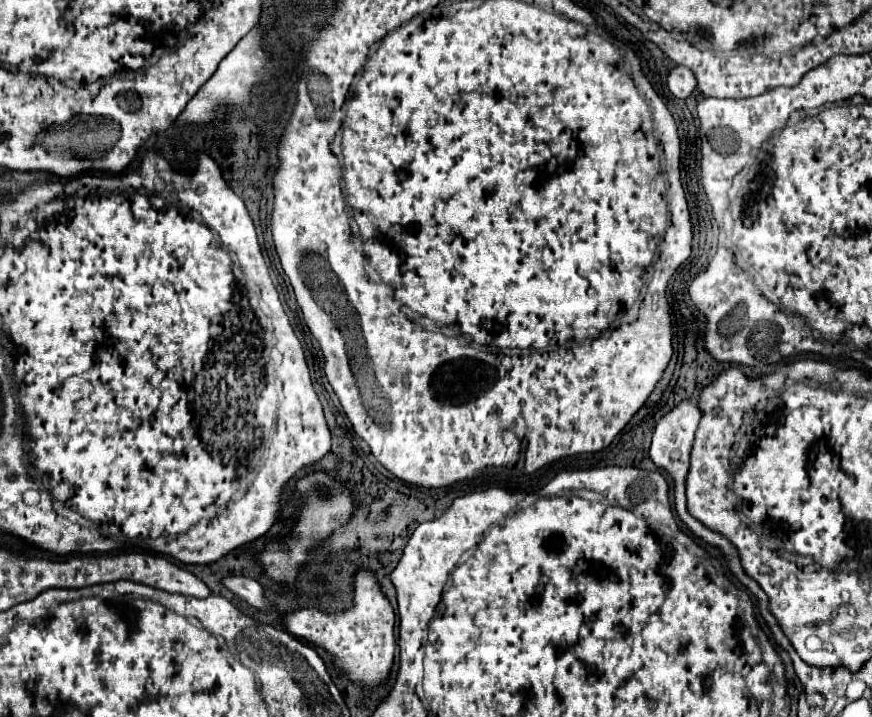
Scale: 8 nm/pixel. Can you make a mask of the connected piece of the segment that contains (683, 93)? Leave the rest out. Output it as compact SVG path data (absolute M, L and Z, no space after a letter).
M676 65L674 69L670 69L670 73L666 77L666 83L668 83L668 89L678 99L686 99L694 91L694 87L696 87L694 73L688 67L680 67L680 65Z

